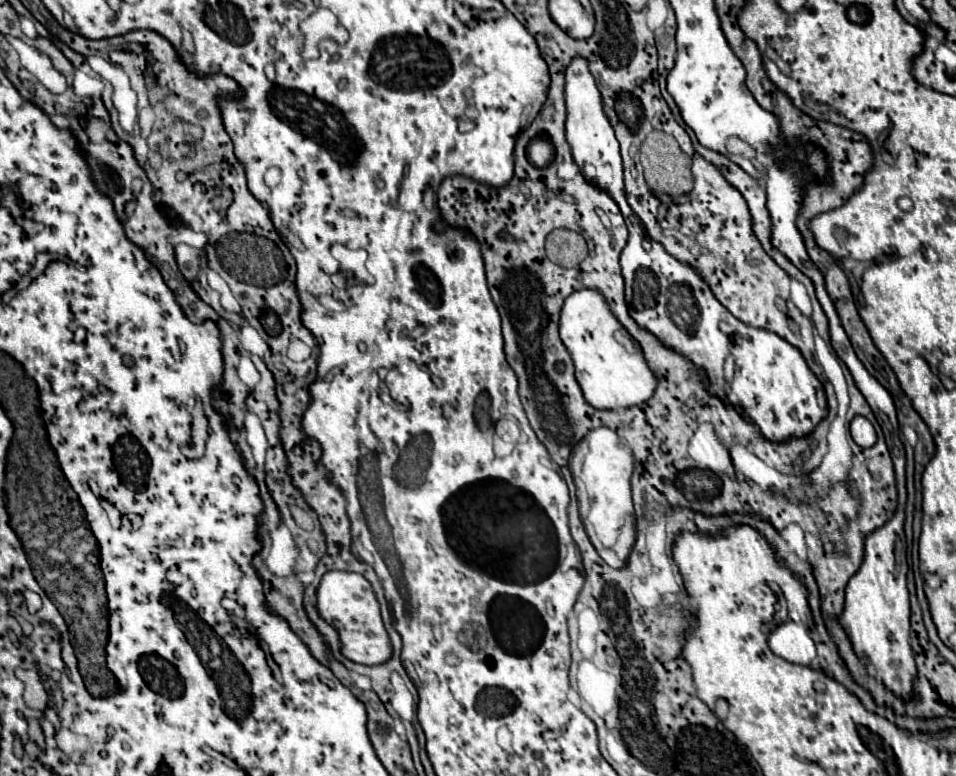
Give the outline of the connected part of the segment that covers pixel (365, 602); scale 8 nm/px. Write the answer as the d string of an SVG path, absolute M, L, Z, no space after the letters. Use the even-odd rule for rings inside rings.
M327 572L317 588L317 608L321 616L333 624L341 636L343 654L359 664L385 664L393 656L391 640L381 618L379 600L367 578L355 572Z

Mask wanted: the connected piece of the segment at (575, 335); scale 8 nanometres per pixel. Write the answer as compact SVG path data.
M583 288L573 292L561 310L559 334L575 362L575 378L583 390L585 400L595 408L621 410L647 402L659 376L649 368L643 352L627 352L627 348L615 340L615 332L621 328L621 322L611 312L605 296L595 288Z

